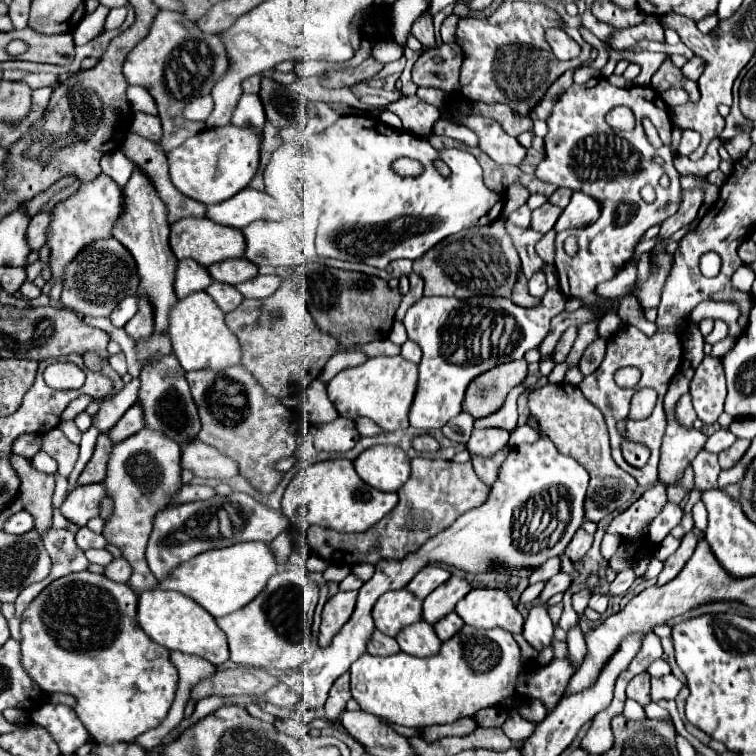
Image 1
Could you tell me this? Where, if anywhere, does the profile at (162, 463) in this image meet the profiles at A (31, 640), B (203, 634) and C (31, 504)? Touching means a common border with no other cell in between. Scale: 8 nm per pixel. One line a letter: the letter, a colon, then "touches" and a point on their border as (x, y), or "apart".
A: touches (131, 589)
B: touches (147, 590)
C: apart

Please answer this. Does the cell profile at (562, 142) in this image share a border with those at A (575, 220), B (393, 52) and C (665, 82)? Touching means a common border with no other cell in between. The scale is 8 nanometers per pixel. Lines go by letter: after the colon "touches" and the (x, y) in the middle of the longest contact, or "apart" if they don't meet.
A: touches (589, 223)
B: apart
C: touches (654, 89)

